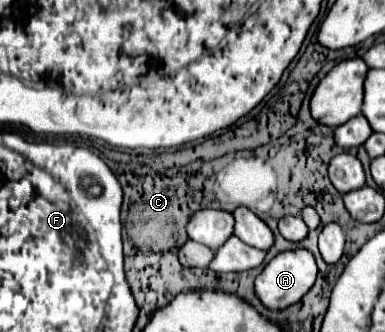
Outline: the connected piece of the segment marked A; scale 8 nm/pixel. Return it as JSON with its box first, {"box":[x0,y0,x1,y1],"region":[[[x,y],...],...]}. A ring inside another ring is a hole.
{"box":[255,248,317,310],"region":[[[297,248],[297,250],[285,250],[279,252],[255,278],[255,292],[261,298],[261,302],[271,310],[283,310],[295,302],[299,302],[315,284],[317,278],[317,264],[309,250]]]}

